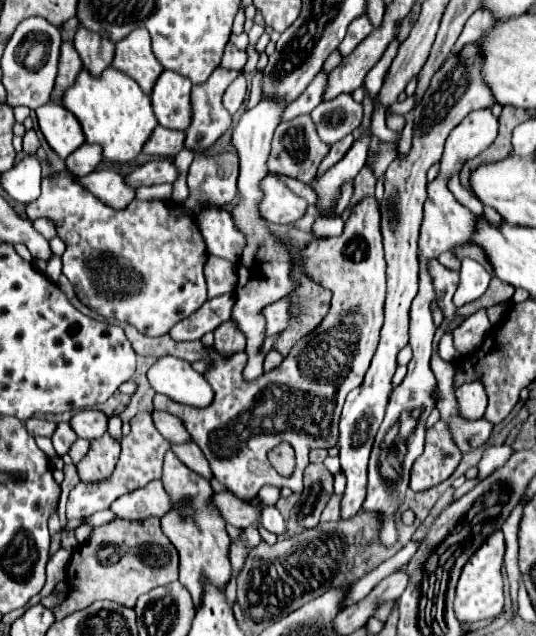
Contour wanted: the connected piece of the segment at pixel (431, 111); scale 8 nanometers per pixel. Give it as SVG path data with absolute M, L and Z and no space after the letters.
M468 43L460 55L450 55L446 59L446 63L434 73L430 87L424 93L424 101L420 101L412 113L412 121L414 121L414 135L412 135L412 149L410 153L400 159L400 161L392 161L386 175L384 175L384 199L380 203L380 227L382 227L382 237L384 237L384 259L386 259L386 279L388 279L388 289L386 289L386 303L384 303L384 327L380 333L380 343L378 349L374 353L374 359L370 363L370 369L366 371L364 383L350 391L344 403L344 411L342 411L342 419L340 419L340 463L342 463L342 471L346 473L348 485L346 491L342 495L340 501L340 519L352 519L360 509L362 503L366 499L366 467L368 467L368 457L370 457L370 449L374 443L374 437L378 433L378 427L384 419L384 411L388 405L388 399L394 391L392 387L392 375L396 373L398 367L398 351L402 347L408 345L408 311L410 311L410 303L418 293L418 235L420 235L420 223L422 223L422 207L424 201L428 197L426 193L426 173L428 169L440 161L442 151L444 151L444 143L450 135L450 131L474 109L482 109L482 107L492 107L496 105L490 89L484 85L482 77L480 77L480 51L476 49L474 43Z

